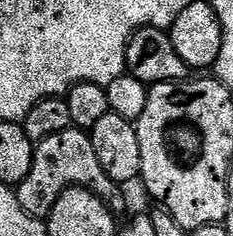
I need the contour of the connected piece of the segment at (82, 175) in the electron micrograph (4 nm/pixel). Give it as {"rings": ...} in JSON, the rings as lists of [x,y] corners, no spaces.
{"rings":[[[75,126],[64,129],[64,133],[48,137],[48,141],[36,144],[32,169],[28,169],[28,177],[17,184],[16,194],[24,213],[34,219],[45,220],[56,205],[60,193],[64,193],[69,187],[86,187],[89,191],[95,191],[111,211],[121,212],[122,195],[118,192],[121,191],[119,184],[113,183],[108,173],[100,169],[100,160],[96,157],[96,149],[92,149],[89,134],[79,131]]]}

